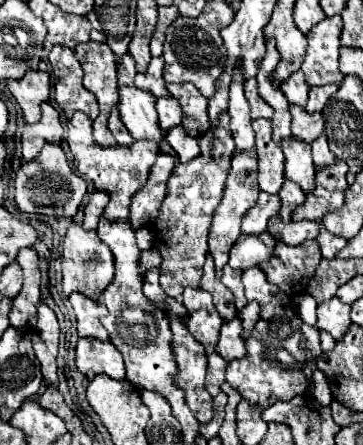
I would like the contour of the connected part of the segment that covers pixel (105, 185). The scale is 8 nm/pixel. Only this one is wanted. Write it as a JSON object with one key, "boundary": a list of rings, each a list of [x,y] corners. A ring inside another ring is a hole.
{"boundary":[[[74,113],[72,119],[68,121],[68,133],[66,133],[66,143],[74,155],[76,169],[82,177],[90,179],[96,189],[104,189],[110,195],[110,203],[104,209],[106,219],[128,219],[128,207],[132,195],[146,185],[150,167],[154,165],[154,159],[158,157],[158,151],[154,151],[154,143],[146,141],[134,141],[132,145],[114,145],[114,147],[100,147],[94,137],[92,137],[92,121],[88,115]]]}

